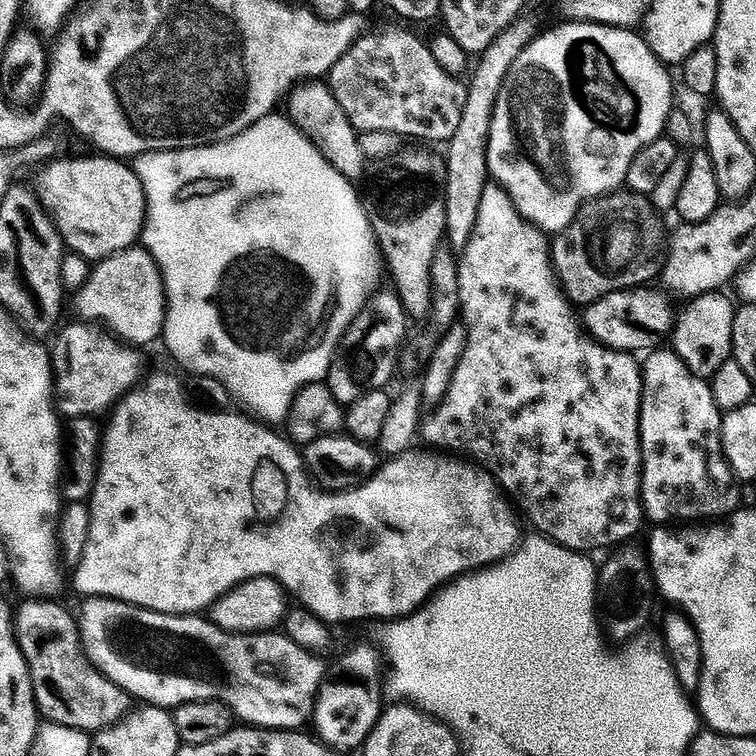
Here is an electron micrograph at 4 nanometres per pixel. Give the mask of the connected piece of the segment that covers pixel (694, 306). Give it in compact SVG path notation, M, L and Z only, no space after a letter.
M723 291L707 292L704 296L689 299L679 313L676 330L670 337L671 347L686 362L686 366L698 378L711 381L722 366L732 359L732 335L737 305L724 297Z

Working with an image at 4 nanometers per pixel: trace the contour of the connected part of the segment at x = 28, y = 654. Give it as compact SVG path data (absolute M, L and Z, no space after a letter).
M34 598L14 612L16 640L28 663L32 689L36 695L36 707L45 721L61 724L67 728L76 728L80 732L95 734L118 724L133 711L133 697L123 692L114 682L110 682L88 660L85 649L80 643L80 631L77 621L52 598Z

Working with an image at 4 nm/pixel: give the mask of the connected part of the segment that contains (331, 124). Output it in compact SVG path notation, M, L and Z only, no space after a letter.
M300 82L287 93L287 119L295 125L297 131L312 141L316 149L335 166L348 180L359 181L366 172L366 157L362 146L358 143L355 126L346 118L346 110L338 106L338 98L334 98L331 87L324 82Z

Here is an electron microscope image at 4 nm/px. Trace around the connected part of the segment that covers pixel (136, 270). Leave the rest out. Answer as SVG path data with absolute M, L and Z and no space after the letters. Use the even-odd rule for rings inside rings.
M133 246L109 260L99 261L84 289L75 293L74 300L81 321L99 322L129 345L142 348L163 335L164 319L168 313L164 278L156 259L143 246Z

